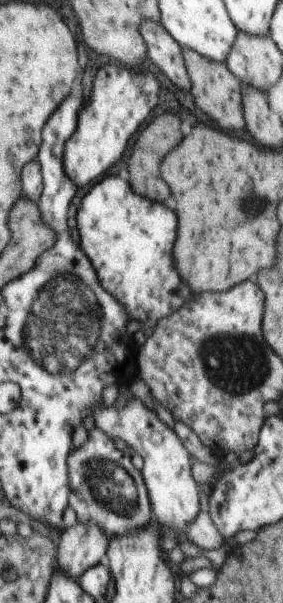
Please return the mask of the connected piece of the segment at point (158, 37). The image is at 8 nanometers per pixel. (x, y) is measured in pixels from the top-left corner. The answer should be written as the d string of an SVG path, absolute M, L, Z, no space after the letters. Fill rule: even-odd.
M144 19L141 31L148 47L148 57L174 86L189 92L191 84L180 56L180 45L170 36L163 22Z

